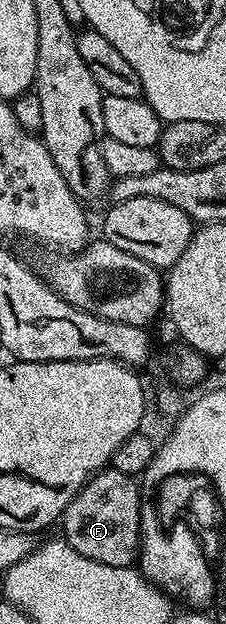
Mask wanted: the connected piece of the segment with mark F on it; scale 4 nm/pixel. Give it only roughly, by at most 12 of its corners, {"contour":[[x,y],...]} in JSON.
{"contour":[[112,467],[93,474],[62,513],[80,555],[131,567],[142,494]]}

